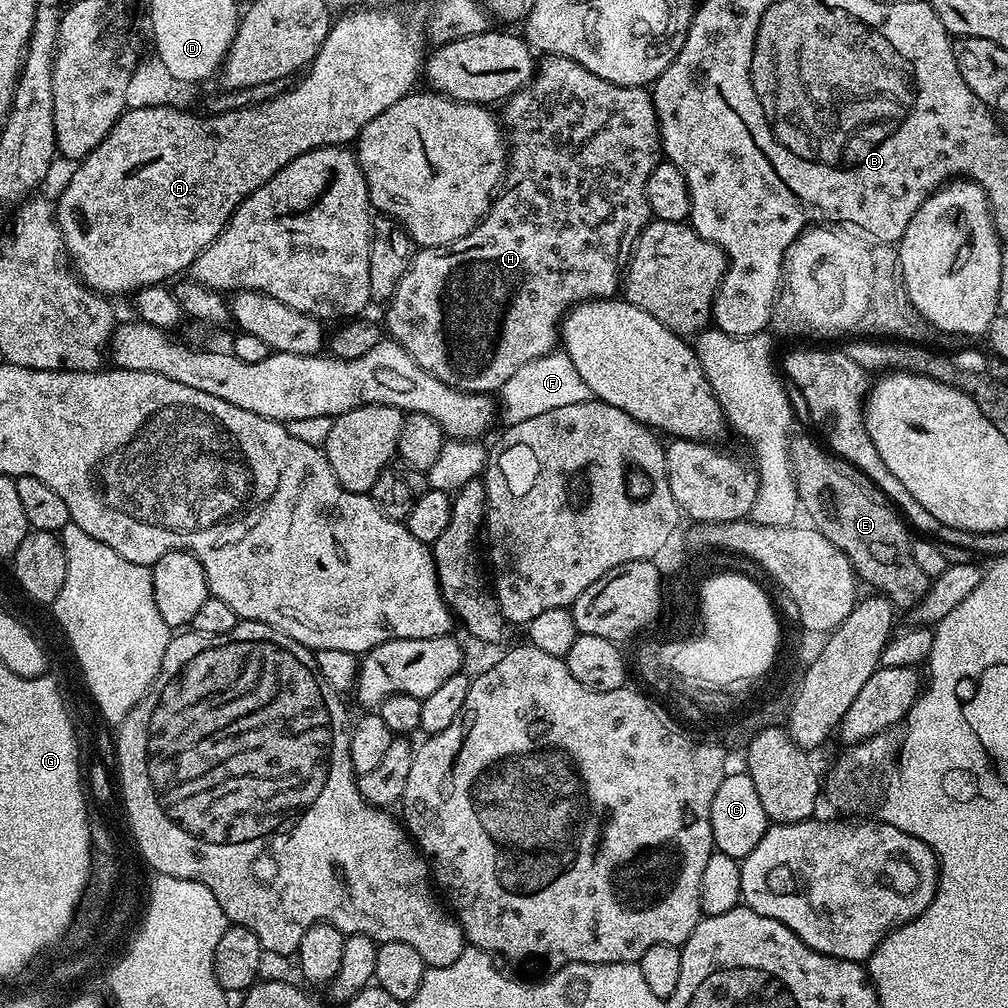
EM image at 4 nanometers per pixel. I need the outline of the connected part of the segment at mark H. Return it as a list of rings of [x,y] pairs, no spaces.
[[[545,55],[544,60],[535,65],[534,75],[528,83],[521,86],[514,95],[503,101],[502,128],[506,133],[508,163],[504,170],[503,181],[493,199],[492,207],[484,219],[476,225],[470,234],[458,238],[441,248],[420,248],[412,257],[412,263],[404,271],[391,300],[387,301],[384,312],[383,327],[387,335],[397,344],[404,347],[434,378],[438,378],[451,388],[463,392],[499,393],[500,388],[514,374],[514,370],[526,366],[526,362],[534,362],[534,358],[542,358],[557,347],[560,339],[560,322],[568,309],[584,300],[602,300],[617,295],[622,284],[622,256],[620,251],[624,244],[631,245],[639,238],[650,219],[646,202],[646,178],[654,170],[661,159],[660,127],[656,121],[656,111],[652,105],[652,94],[647,87],[631,88],[618,86],[614,82],[606,82],[606,78],[598,78],[598,74],[590,74],[586,66],[574,62],[565,56]]]

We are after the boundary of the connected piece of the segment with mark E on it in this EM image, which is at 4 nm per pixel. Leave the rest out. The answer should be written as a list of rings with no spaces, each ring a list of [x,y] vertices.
[[[799,434],[788,441],[798,498],[810,518],[814,518],[814,528],[850,558],[852,569],[863,583],[865,580],[872,587],[869,589],[887,596],[897,609],[915,608],[926,598],[930,578],[914,562],[912,540],[901,513],[866,473],[849,466],[827,447],[821,447],[810,437]]]

